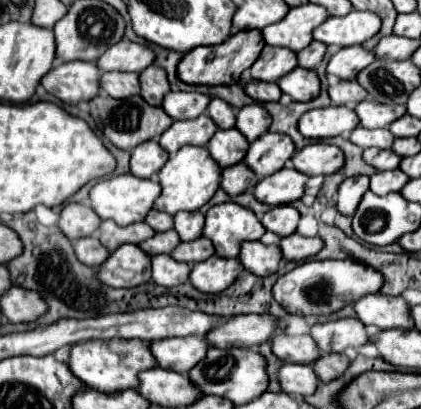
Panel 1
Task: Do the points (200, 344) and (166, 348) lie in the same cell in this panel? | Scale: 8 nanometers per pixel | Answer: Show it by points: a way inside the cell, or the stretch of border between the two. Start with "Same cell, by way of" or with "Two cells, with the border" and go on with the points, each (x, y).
Same cell, by way of (182, 353)

